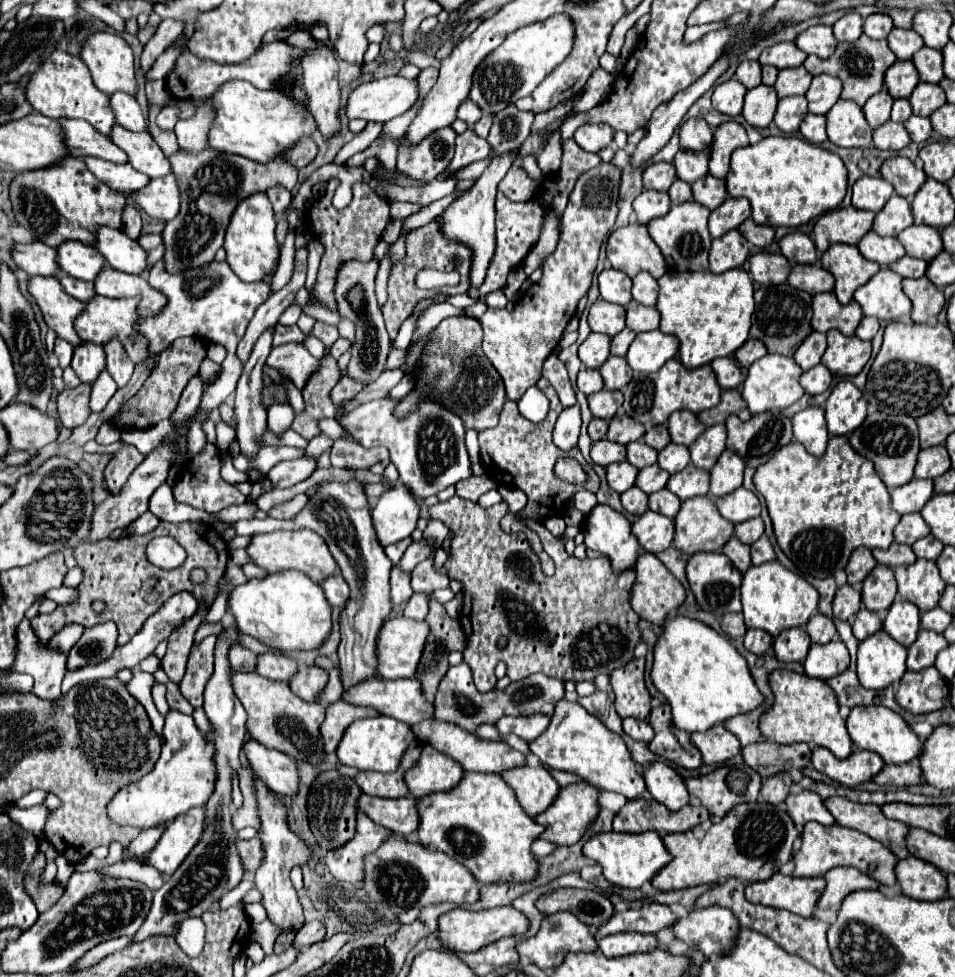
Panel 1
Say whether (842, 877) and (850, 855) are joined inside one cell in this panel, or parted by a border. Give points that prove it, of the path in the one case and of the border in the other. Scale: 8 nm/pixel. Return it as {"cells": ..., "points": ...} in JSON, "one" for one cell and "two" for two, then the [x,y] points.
{"cells":"two","points":[[824,877],[832,868],[851,866],[857,868],[860,872],[867,874],[872,880],[876,880],[880,888]]}

